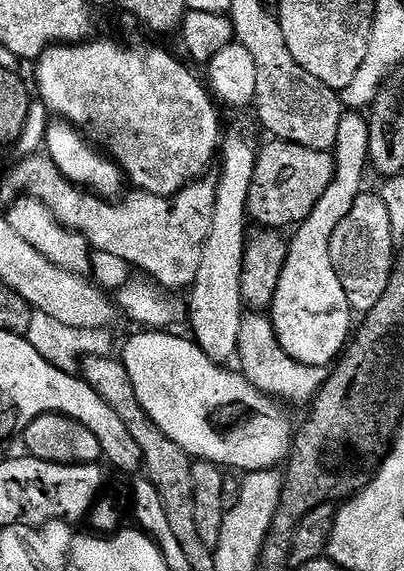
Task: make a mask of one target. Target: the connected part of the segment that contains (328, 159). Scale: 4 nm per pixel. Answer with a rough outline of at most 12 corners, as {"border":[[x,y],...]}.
{"border":[[258,150],[247,216],[298,227],[335,174],[328,151]]}

